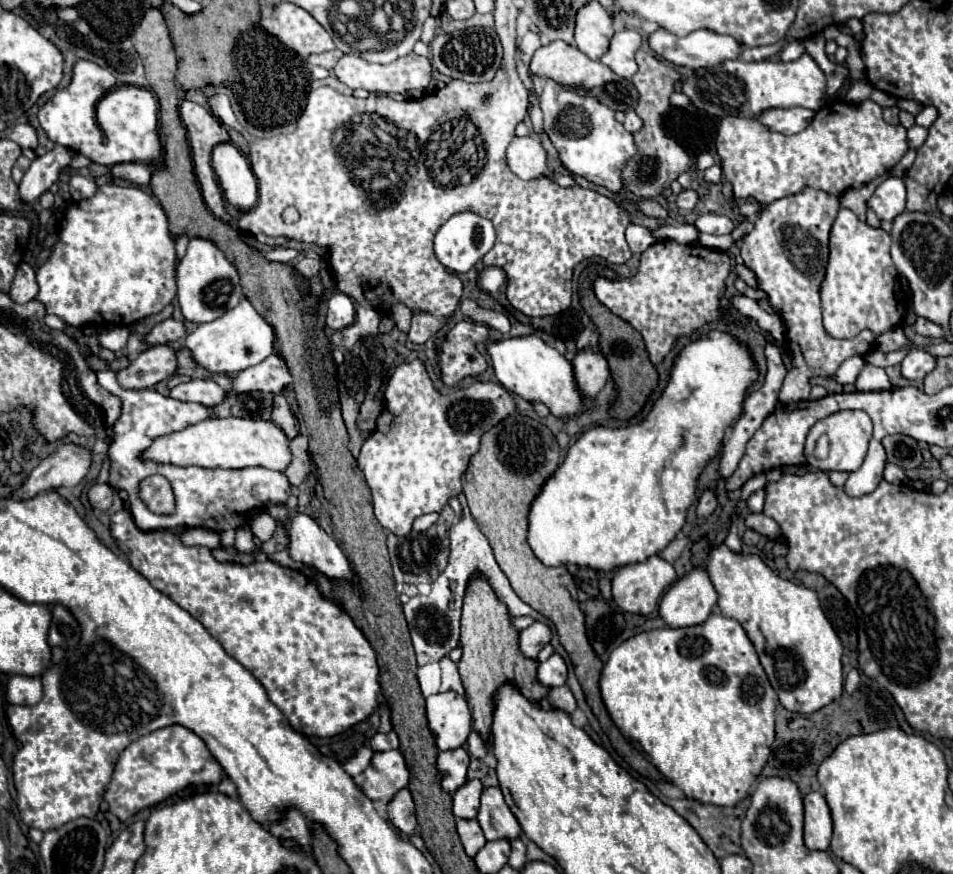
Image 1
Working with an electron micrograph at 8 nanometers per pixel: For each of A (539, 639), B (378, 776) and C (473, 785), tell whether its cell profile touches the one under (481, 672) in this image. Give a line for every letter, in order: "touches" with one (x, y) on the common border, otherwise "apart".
A: touches (521, 650)
B: apart
C: apart

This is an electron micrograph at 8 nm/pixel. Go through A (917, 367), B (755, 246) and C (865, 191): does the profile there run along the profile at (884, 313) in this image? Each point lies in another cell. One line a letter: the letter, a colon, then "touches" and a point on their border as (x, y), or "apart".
A: apart
B: touches (820, 294)
C: touches (854, 213)

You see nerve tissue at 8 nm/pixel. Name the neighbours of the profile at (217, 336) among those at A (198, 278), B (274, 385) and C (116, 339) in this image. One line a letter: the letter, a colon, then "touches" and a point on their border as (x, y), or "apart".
A: touches (222, 312)
B: touches (253, 365)
C: apart

